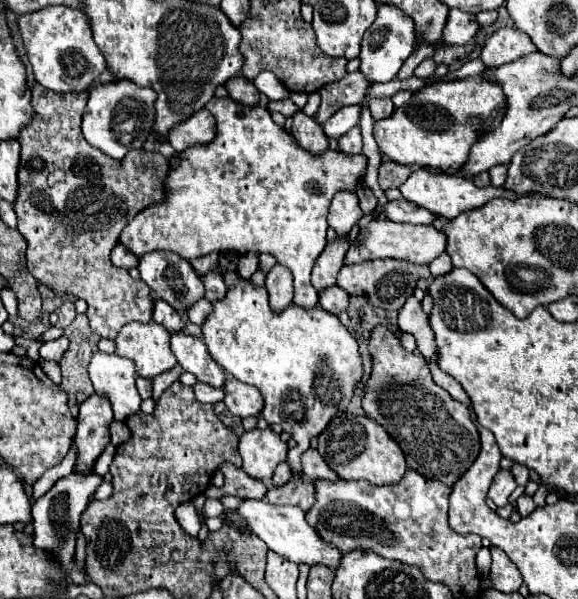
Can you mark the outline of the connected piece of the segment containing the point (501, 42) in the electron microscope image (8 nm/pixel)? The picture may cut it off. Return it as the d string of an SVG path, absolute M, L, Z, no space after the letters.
M498 29L480 51L480 59L486 67L500 67L504 63L512 63L528 53L536 51L536 45L530 37L518 29Z

